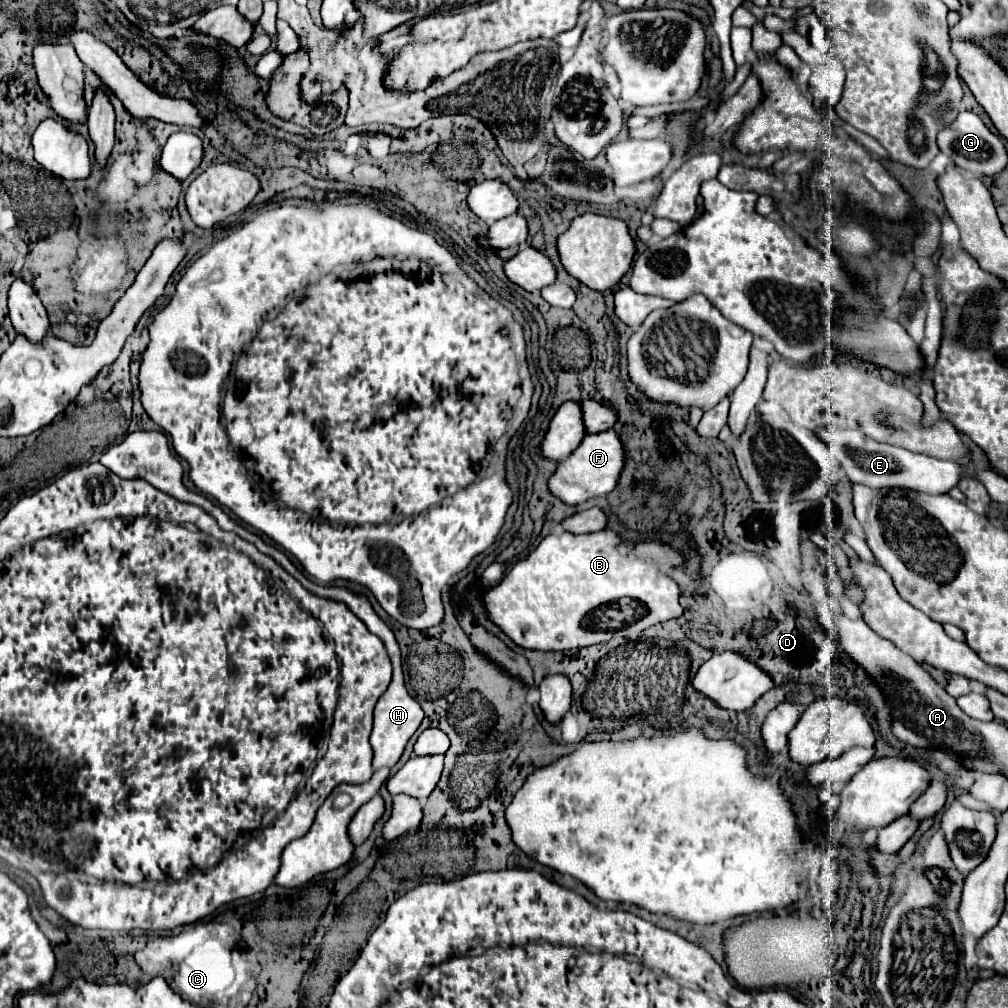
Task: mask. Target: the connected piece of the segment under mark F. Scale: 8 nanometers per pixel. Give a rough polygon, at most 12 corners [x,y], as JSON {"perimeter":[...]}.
{"perimeter":[[616,432],[586,434],[548,480],[582,504],[614,490],[624,466]]}

